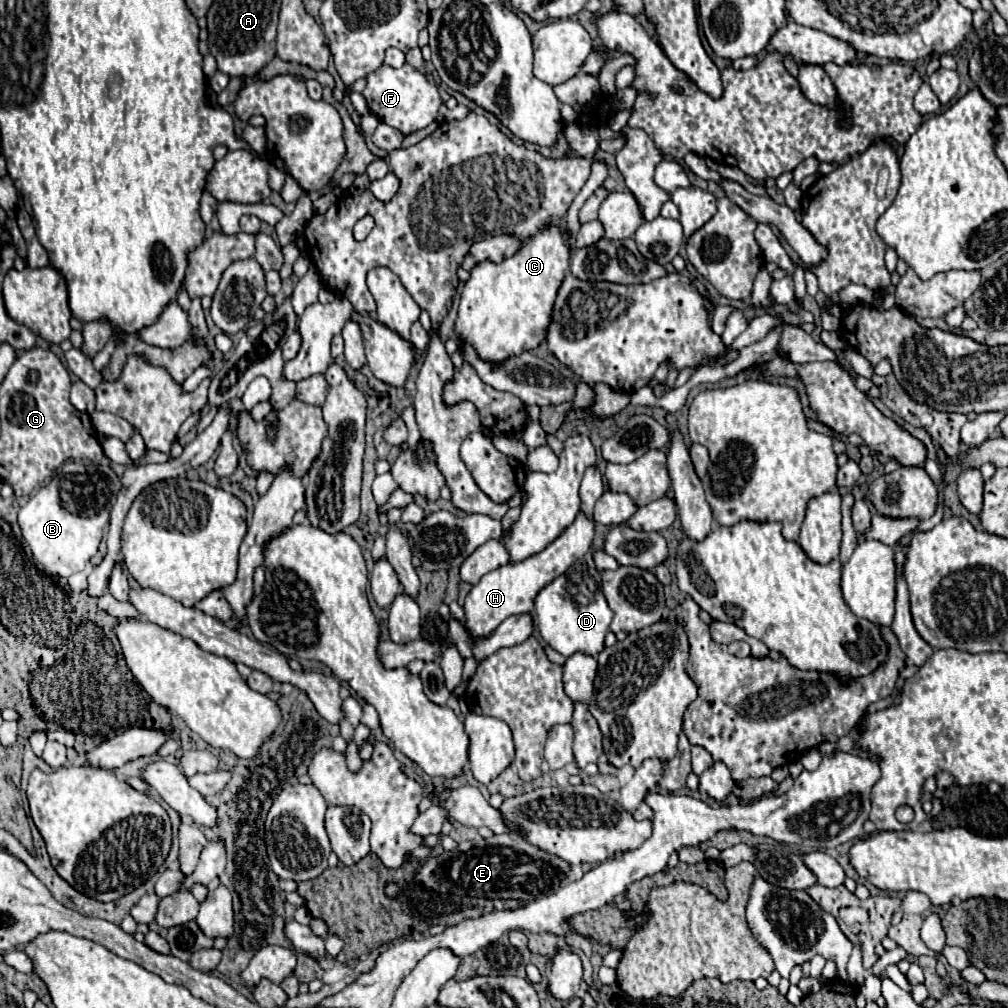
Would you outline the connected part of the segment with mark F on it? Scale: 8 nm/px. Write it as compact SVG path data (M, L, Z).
M405 63L401 69L393 69L389 65L381 65L377 71L367 75L367 87L363 91L369 109L387 125L399 129L403 135L411 135L419 129L425 129L429 123L437 119L437 109L441 105L439 91L427 77Z

